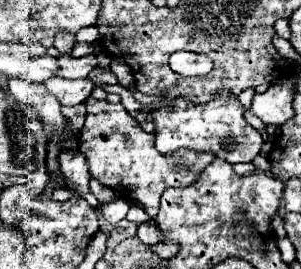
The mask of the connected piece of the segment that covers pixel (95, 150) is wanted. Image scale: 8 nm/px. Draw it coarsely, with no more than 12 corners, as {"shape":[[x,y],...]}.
{"shape":[[86,100],[78,150],[92,178],[156,218],[216,158],[154,148],[122,104]]}

